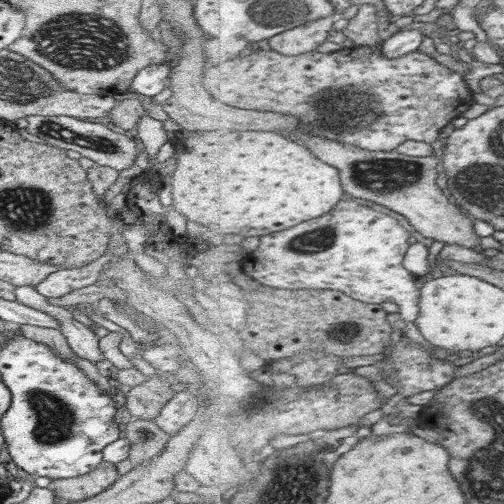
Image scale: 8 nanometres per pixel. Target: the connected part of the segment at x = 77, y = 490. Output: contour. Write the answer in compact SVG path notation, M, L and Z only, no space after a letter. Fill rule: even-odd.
M102 462L93 471L75 478L53 479L49 488L54 496L63 500L81 501L103 492L115 482L120 475L111 463Z

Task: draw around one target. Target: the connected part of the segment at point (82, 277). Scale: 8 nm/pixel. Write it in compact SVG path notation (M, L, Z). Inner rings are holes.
M101 256L83 267L51 272L39 284L36 284L35 290L46 298L59 298L71 290L89 286L98 280L106 261Z

